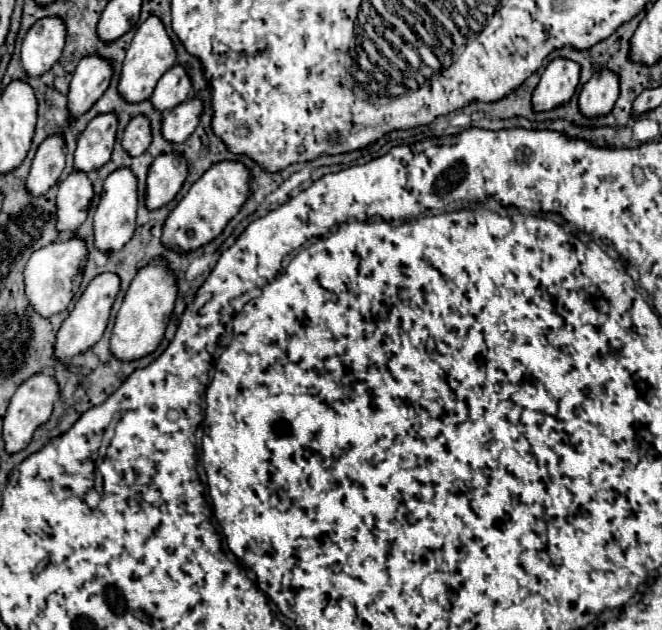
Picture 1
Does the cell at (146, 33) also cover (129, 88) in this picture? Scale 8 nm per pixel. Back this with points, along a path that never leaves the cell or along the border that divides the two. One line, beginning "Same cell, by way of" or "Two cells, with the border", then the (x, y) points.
Same cell, by way of (137, 62)

